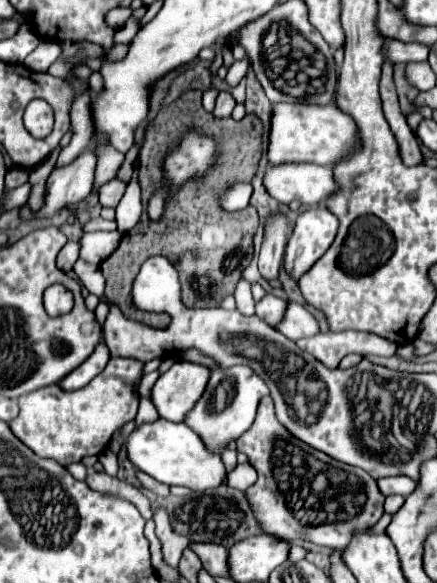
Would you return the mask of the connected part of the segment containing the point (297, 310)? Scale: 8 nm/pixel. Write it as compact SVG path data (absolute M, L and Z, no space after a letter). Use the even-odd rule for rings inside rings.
M290 302L284 312L284 318L276 326L276 330L280 330L282 334L286 334L286 338L296 342L298 338L306 338L308 334L318 334L318 322L306 310L306 306Z

